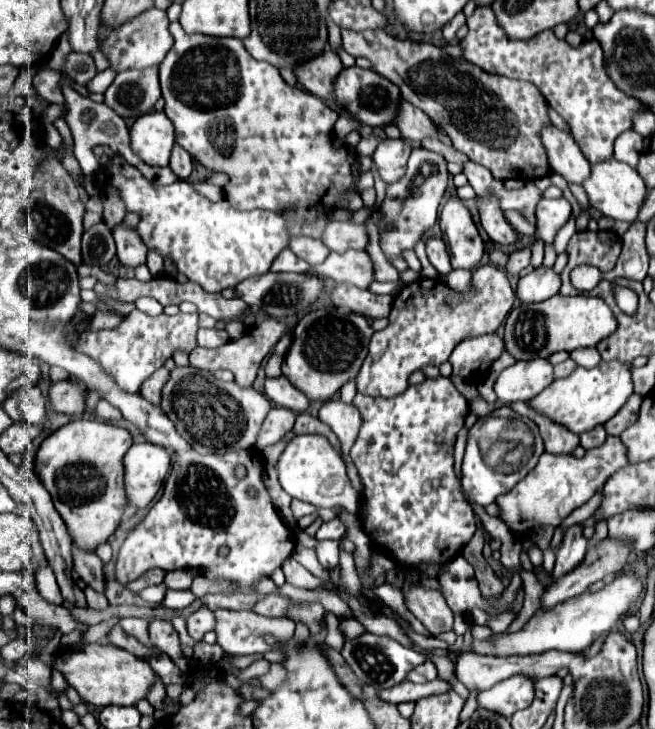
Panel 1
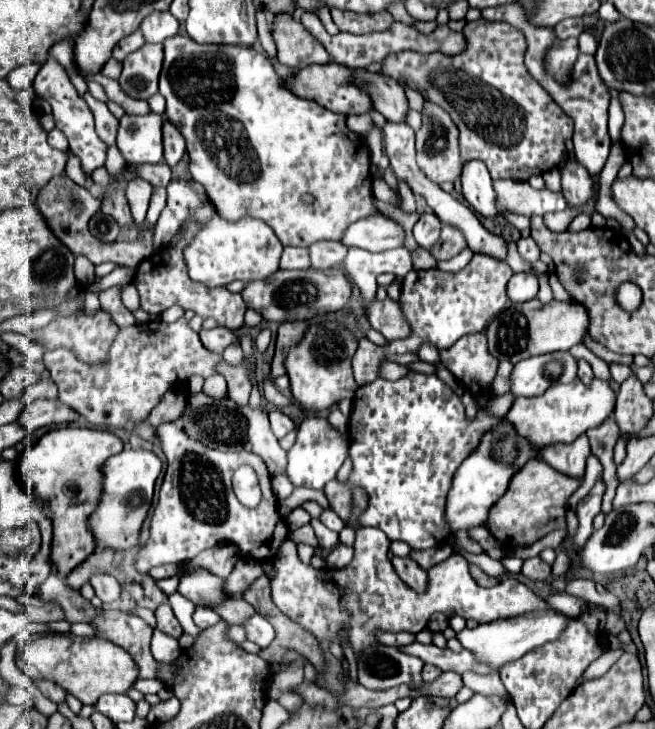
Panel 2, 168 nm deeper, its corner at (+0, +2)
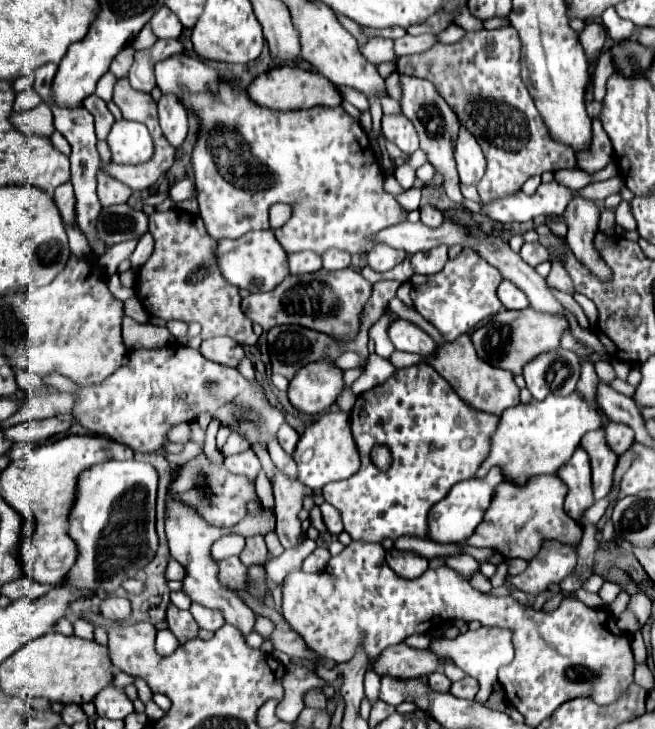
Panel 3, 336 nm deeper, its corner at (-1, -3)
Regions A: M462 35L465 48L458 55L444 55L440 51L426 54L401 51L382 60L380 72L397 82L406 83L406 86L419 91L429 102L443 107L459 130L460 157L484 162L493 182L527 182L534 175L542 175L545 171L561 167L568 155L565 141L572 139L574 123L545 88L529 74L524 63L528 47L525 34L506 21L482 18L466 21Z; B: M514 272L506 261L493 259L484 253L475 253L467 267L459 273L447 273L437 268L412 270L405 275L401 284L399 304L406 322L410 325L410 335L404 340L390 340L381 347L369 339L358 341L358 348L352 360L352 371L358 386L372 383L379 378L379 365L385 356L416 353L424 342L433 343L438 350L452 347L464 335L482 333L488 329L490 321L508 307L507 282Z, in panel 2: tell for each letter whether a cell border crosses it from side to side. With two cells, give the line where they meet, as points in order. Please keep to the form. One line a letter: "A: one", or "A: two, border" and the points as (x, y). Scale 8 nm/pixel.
A: one
B: one

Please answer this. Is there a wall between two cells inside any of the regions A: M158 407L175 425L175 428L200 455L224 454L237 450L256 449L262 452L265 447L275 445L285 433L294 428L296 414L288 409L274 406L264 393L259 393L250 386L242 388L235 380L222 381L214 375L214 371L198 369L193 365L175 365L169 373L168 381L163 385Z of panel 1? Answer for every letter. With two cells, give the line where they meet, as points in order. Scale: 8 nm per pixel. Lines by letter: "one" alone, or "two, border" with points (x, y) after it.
A: two, border (273, 405), (262, 420), (259, 432), (255, 438), (254, 448)

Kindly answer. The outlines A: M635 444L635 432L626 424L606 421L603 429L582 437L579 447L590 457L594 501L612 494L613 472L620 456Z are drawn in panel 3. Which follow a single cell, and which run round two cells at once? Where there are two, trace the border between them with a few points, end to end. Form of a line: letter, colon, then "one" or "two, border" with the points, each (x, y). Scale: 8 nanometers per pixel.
A: two, border (603, 429), (602, 434), (606, 444), (618, 457)

